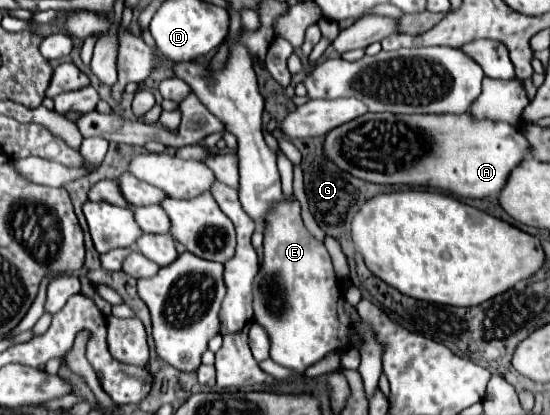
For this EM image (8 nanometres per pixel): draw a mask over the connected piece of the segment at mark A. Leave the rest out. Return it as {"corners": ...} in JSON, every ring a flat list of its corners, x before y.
{"corners":[[367,112,327,134,325,154,345,172,375,184,441,188,457,198,499,196,511,172,531,156,531,144,509,122,465,114]]}

